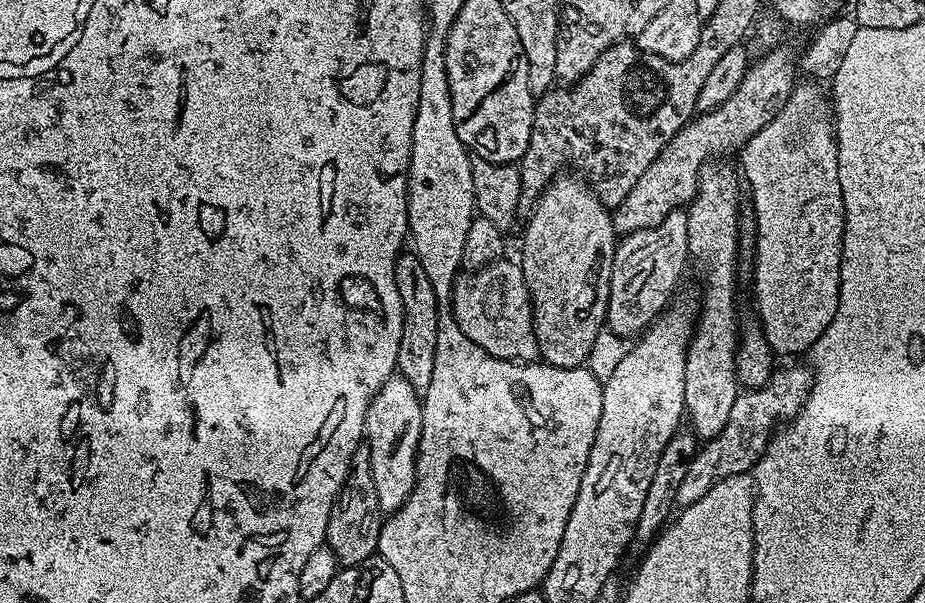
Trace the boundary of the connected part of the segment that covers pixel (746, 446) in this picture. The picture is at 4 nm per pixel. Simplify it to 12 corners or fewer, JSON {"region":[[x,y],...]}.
{"region":[[807,367],[737,391],[722,434],[689,459],[675,507],[750,470],[800,411]]}

